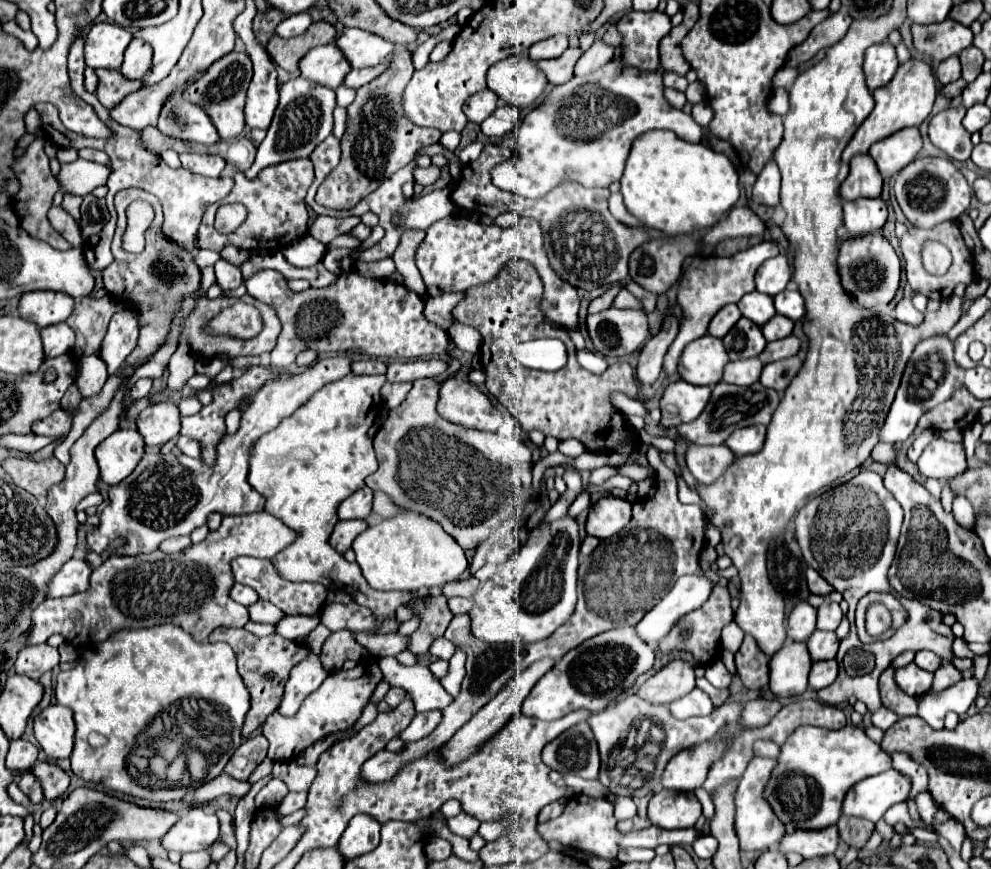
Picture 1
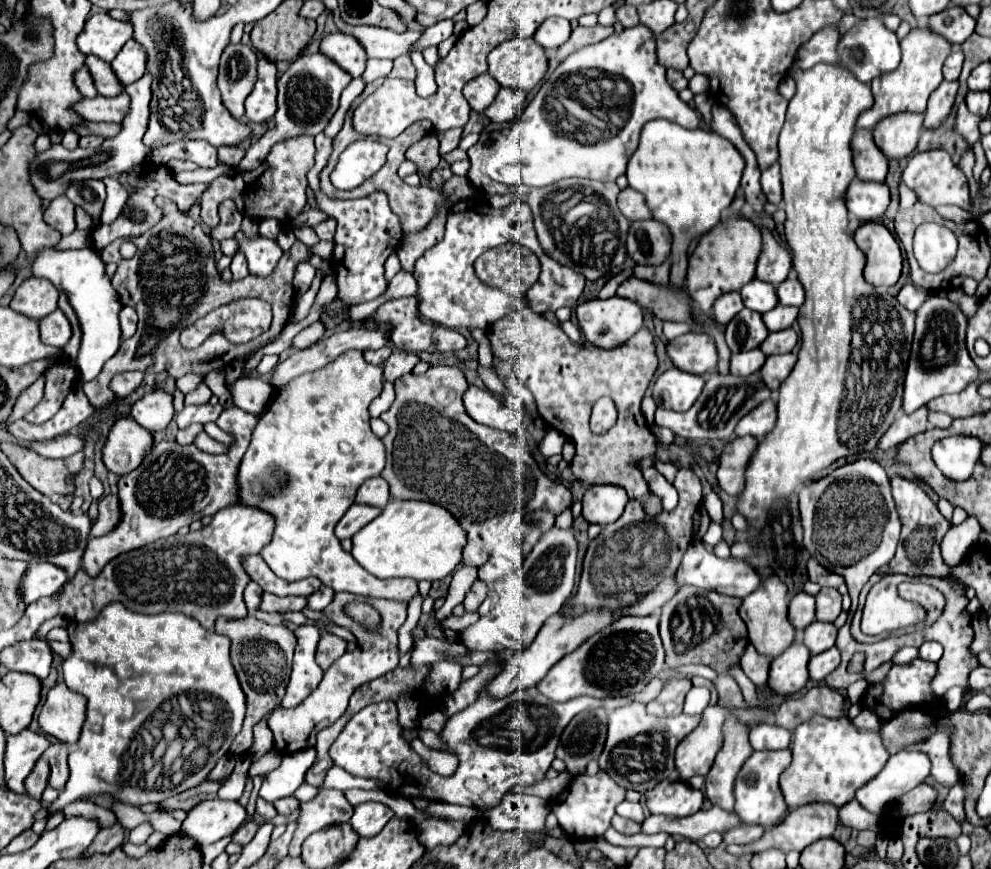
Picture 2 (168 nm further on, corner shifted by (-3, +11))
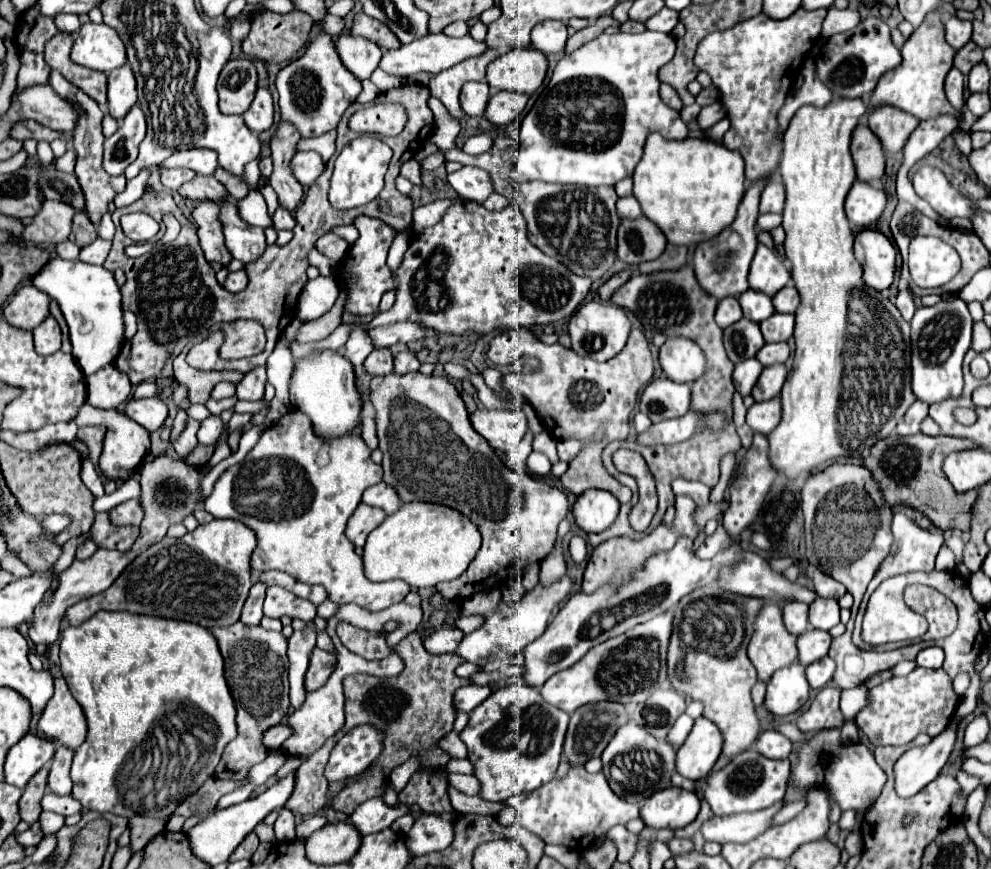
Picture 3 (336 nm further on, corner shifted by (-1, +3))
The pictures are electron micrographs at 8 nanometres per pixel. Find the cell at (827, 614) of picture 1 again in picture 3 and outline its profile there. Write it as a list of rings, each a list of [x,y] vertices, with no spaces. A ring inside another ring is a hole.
[[[817,596],[809,606],[809,624],[819,630],[831,630],[839,624],[839,604],[833,598]]]

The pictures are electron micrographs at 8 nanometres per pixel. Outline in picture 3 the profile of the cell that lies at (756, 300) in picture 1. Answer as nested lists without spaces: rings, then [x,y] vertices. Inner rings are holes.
[[[751,288],[739,296],[739,304],[743,308],[743,316],[753,322],[761,322],[775,312],[771,298],[765,296],[763,292],[757,292]]]

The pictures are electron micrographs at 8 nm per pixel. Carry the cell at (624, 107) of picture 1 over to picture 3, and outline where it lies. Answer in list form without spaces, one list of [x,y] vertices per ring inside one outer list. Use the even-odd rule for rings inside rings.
[[[645,30],[643,34],[601,34],[575,52],[565,54],[557,62],[549,84],[523,120],[519,158],[511,170],[511,178],[515,182],[545,180],[579,186],[615,186],[615,182],[633,176],[633,170],[643,156],[647,134],[659,132],[667,140],[685,140],[687,124],[677,110],[669,108],[659,98],[657,70],[665,66],[673,54],[675,38],[651,30]]]

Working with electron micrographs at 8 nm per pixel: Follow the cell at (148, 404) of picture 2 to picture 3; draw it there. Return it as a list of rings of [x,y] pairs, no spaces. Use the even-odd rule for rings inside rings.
[[[131,398],[125,406],[125,414],[137,424],[141,424],[145,430],[155,432],[163,426],[167,418],[167,406],[159,398]]]

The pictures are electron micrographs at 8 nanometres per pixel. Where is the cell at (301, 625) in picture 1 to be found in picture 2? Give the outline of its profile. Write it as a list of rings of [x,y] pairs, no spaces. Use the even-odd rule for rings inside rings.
[[[321,586],[317,592],[313,592],[307,600],[307,608],[309,610],[325,610],[329,606],[329,602],[333,600],[333,590],[329,586]]]

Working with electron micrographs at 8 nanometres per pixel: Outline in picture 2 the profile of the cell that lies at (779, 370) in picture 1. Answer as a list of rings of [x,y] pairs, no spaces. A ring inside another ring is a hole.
[[[789,352],[789,354],[775,354],[775,356],[767,356],[767,362],[761,368],[761,376],[763,380],[767,380],[767,386],[777,392],[777,388],[781,386],[781,382],[787,378],[787,374],[793,370],[797,362],[797,354]]]

